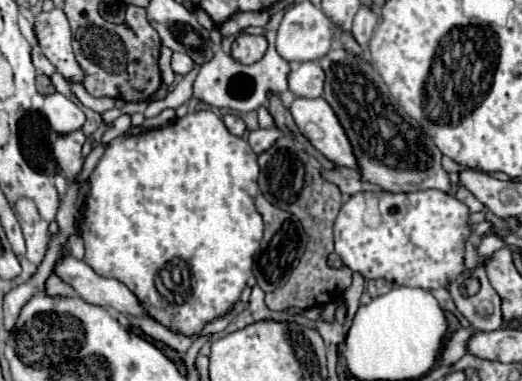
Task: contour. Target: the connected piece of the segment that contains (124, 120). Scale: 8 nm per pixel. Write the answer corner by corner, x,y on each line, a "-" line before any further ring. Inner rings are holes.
129,114
122,115
112,124
113,126
110,129
107,129
102,136
101,142
103,144
108,144
112,139
124,134
131,126
131,116

